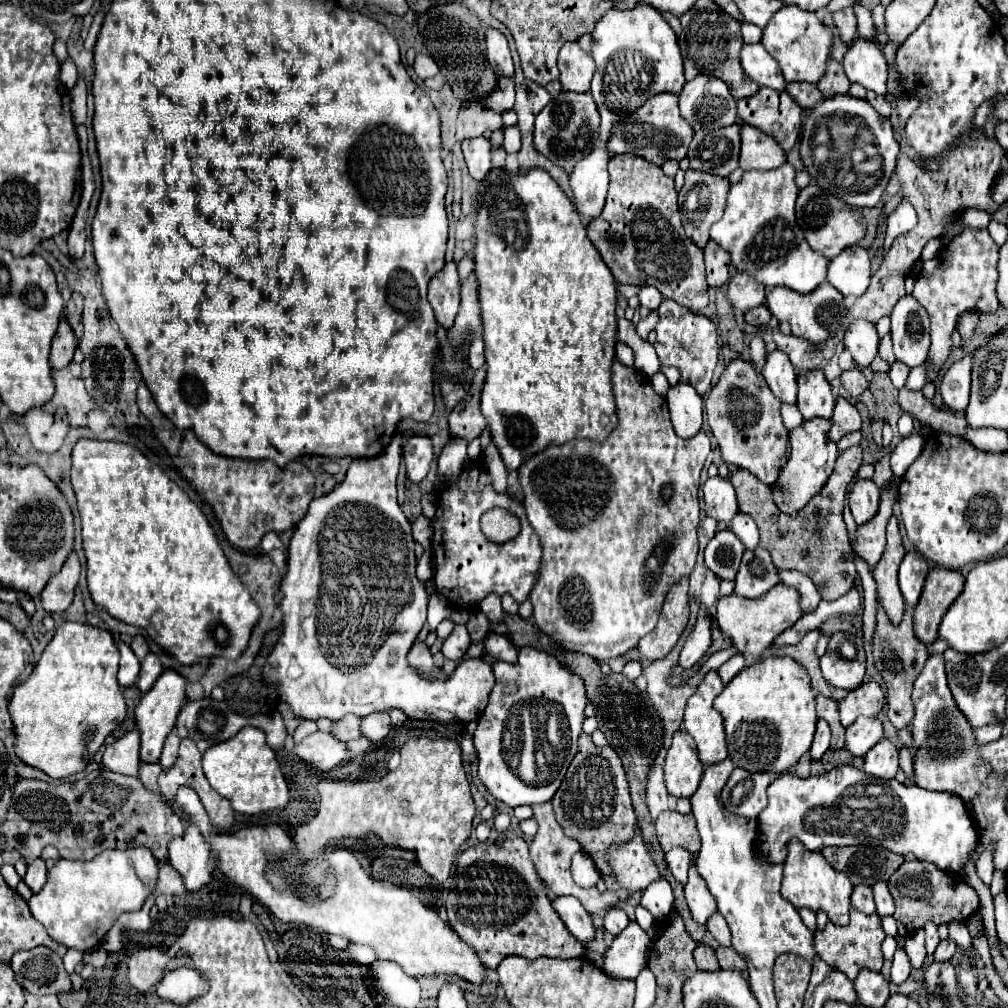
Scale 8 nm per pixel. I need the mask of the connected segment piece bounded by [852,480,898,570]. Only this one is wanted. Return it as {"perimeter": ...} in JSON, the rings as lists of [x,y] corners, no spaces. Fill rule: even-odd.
{"perimeter":[[[896,480],[896,486],[890,486],[890,484],[884,486],[882,504],[880,504],[878,514],[870,520],[870,524],[856,528],[852,550],[858,558],[862,558],[870,566],[870,570],[878,564],[878,560],[884,552],[884,546],[886,546],[886,522],[892,516],[892,504],[898,496],[896,488],[898,488],[898,480]]]}

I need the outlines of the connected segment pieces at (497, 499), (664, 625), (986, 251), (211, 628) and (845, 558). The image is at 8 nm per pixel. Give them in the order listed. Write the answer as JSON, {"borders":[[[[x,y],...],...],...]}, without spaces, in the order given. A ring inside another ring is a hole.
{"borders":[[[[474,462],[468,464],[466,470],[462,470],[462,474],[458,474],[458,478],[454,482],[446,482],[442,488],[442,496],[438,496],[438,510],[436,516],[432,520],[434,526],[434,538],[432,538],[432,554],[434,554],[434,580],[436,580],[436,588],[438,592],[448,600],[448,604],[452,608],[476,608],[480,606],[480,602],[488,596],[488,594],[498,594],[500,598],[504,594],[510,594],[518,604],[524,602],[530,594],[530,590],[534,588],[538,574],[540,574],[540,560],[542,560],[542,546],[538,540],[538,534],[534,532],[534,528],[530,528],[530,522],[526,520],[526,512],[522,508],[522,500],[510,496],[508,492],[498,494],[492,486],[490,474],[476,466]],[[490,508],[506,508],[510,512],[514,512],[520,522],[522,522],[522,530],[516,536],[516,540],[504,542],[504,544],[496,544],[492,540],[488,540],[482,530],[480,530],[480,516],[490,510]]],[[[688,578],[676,582],[664,602],[658,626],[640,640],[638,650],[642,658],[658,660],[664,658],[678,642],[680,634],[684,632],[690,618],[688,606]]],[[[966,230],[964,234],[954,238],[954,242],[948,248],[944,248],[936,258],[924,262],[912,296],[926,308],[932,324],[932,346],[926,360],[926,382],[934,382],[940,368],[948,360],[948,354],[952,350],[952,332],[956,330],[958,316],[968,310],[990,314],[1000,306],[996,296],[998,250],[1000,248],[990,238],[988,230]]],[[[80,438],[74,446],[72,452],[72,486],[78,498],[78,510],[82,518],[82,538],[84,538],[84,552],[88,558],[88,590],[98,606],[104,606],[114,618],[132,624],[136,628],[144,628],[150,638],[166,652],[176,656],[176,660],[184,666],[196,664],[200,658],[212,658],[212,656],[222,656],[226,660],[236,660],[244,650],[246,644],[250,642],[250,632],[254,630],[254,624],[260,620],[260,608],[254,604],[250,592],[244,588],[244,584],[238,580],[234,570],[228,564],[228,558],[224,556],[224,550],[220,548],[216,534],[212,526],[208,524],[204,512],[196,502],[188,498],[188,494],[172,482],[158,466],[154,466],[138,448],[122,442],[100,442],[100,440],[90,440],[90,438]]],[[[852,446],[840,452],[836,460],[836,468],[832,476],[828,478],[826,486],[822,488],[818,496],[814,496],[808,502],[808,506],[796,518],[782,514],[776,508],[776,504],[770,500],[770,486],[762,484],[748,470],[738,470],[730,476],[730,482],[738,496],[738,510],[744,514],[750,514],[754,522],[758,524],[760,546],[772,554],[772,560],[778,566],[778,570],[804,572],[816,584],[822,600],[826,602],[832,602],[844,596],[854,586],[854,580],[856,580],[854,556],[850,550],[848,532],[842,518],[842,508],[844,508],[846,486],[856,476],[860,464],[862,464],[860,446]]]]}

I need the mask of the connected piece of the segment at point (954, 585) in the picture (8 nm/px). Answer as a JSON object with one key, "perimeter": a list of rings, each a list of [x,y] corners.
{"perimeter":[[[934,566],[928,572],[922,596],[914,610],[914,632],[928,646],[938,638],[938,624],[964,588],[964,576],[958,570]]]}

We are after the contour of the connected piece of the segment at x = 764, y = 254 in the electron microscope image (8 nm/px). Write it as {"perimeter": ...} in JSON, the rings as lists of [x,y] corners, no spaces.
{"perimeter":[[[792,164],[760,172],[744,172],[740,182],[730,186],[724,216],[710,228],[710,238],[732,254],[732,266],[748,272],[766,288],[788,286],[796,292],[808,294],[826,280],[828,258],[812,250],[796,222],[794,202],[798,188],[794,184],[796,170]]]}

